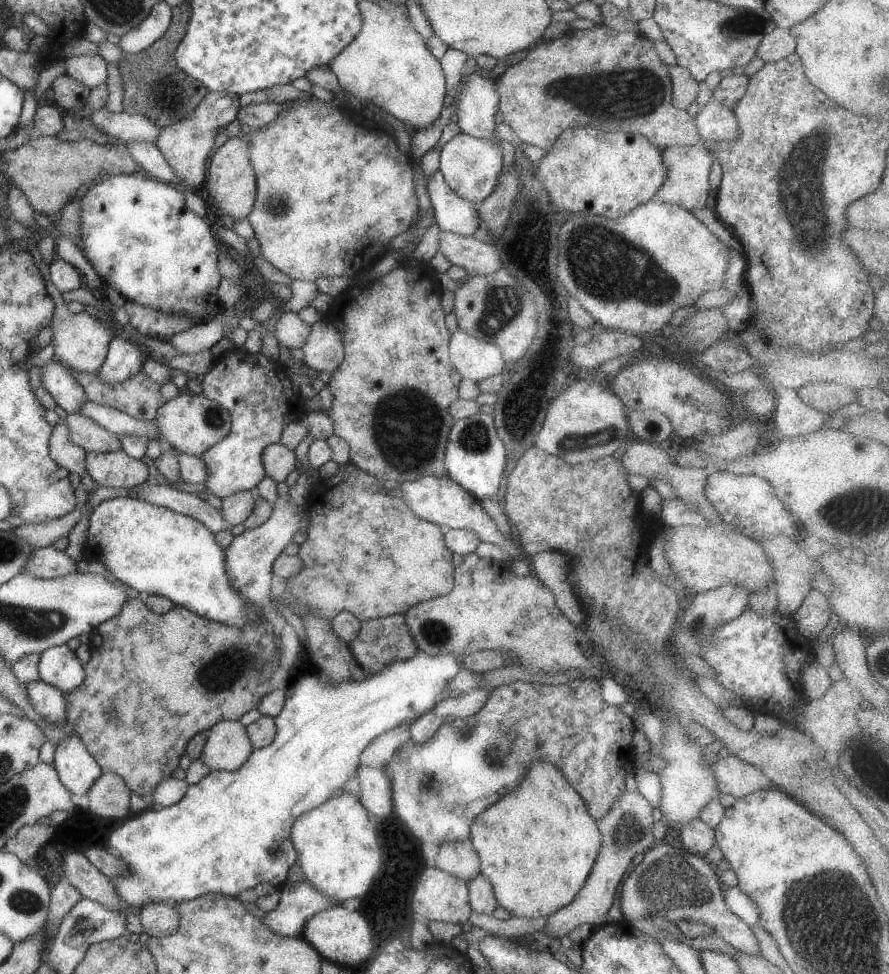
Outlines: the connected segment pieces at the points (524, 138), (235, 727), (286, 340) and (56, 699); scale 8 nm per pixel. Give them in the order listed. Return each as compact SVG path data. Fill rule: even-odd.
M594 24L589 30L570 29L562 36L555 36L555 39L542 40L539 46L533 48L533 50L530 49L525 58L519 60L516 64L509 65L502 74L493 79L499 95L498 110L502 114L502 122L511 128L514 138L544 151L552 147L553 141L560 132L572 127L591 127L602 131L636 133L644 136L653 146L660 149L679 145L701 145L700 136L696 131L696 121L687 114L685 109L675 108L671 104L672 84L668 66L659 60L651 43L640 33L631 32L631 30L629 32L615 31L603 24Z
M219 721L206 730L206 741L199 758L211 771L232 771L251 754L252 746L239 721Z
M292 311L283 312L277 320L273 320L270 324L279 346L287 349L301 348L310 333L310 326Z
M41 679L29 681L25 686L31 708L35 709L49 724L60 723L66 713L63 693Z

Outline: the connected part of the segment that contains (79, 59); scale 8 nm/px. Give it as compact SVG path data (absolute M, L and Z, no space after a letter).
M97 53L67 57L64 60L64 68L65 74L89 90L105 83L107 76L106 62Z

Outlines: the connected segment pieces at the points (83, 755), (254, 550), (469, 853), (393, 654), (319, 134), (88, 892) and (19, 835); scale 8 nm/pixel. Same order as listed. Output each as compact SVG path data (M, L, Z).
M73 732L56 744L52 765L59 782L73 794L86 794L101 774L99 765Z
M285 480L276 484L278 499L274 502L270 517L252 529L245 529L234 536L227 549L224 550L225 572L228 581L245 602L267 604L271 600L269 583L271 582L272 562L281 554L282 548L291 541L291 537L299 529L306 530L308 516L304 506L296 506L288 500L289 487Z
M443 841L434 856L433 867L468 882L480 872L477 855L469 842Z
M399 613L360 621L359 632L347 644L347 647L357 664L367 674L379 672L379 669L387 666L390 662L405 660L407 657L413 656L418 650L405 624L404 615Z
M308 97L300 101L285 101L279 114L269 124L252 130L249 135L248 157L256 178L256 195L251 212L246 216L252 226L254 238L257 239L263 257L271 266L286 274L292 281L314 281L319 277L353 278L379 258L379 254L389 251L390 240L398 234L404 233L412 224L414 215L418 213L417 197L414 193L414 184L411 181L411 156L400 152L395 145L393 136L377 130L367 128L361 124L361 117L357 116L348 107L331 106L331 100L323 101Z
M65 853L62 870L69 884L82 897L94 900L111 911L127 914L126 904L115 892L112 880L103 876L82 853Z
M23 825L7 842L1 850L15 855L21 862L31 863L33 855L41 846L45 846L54 834L54 827L41 825Z

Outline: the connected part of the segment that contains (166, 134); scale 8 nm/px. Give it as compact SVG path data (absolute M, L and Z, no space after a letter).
M211 91L203 96L187 117L160 129L153 143L174 173L179 176L182 189L195 191L201 182L205 183L205 164L207 164L207 156L215 149L215 135L219 129L235 120L238 107L238 97L235 95Z

